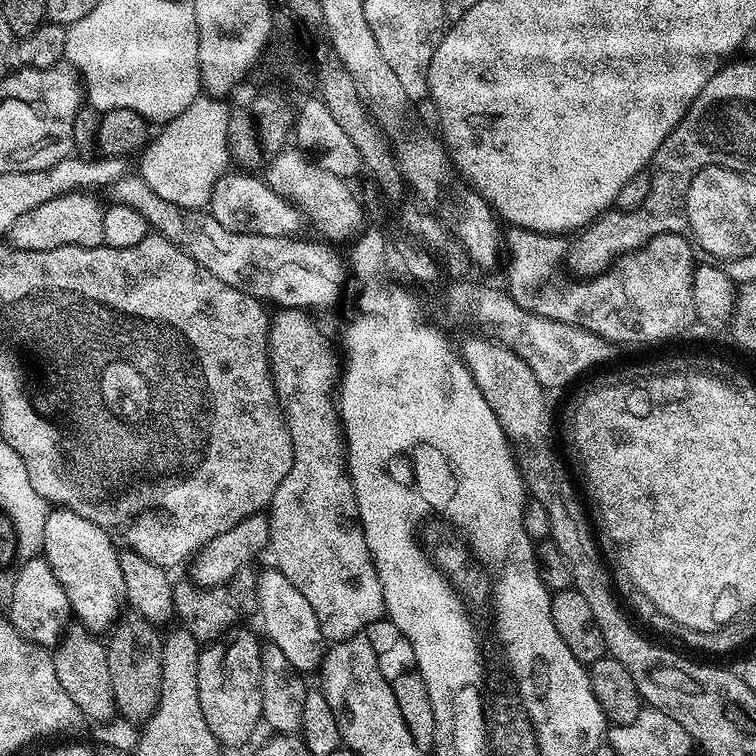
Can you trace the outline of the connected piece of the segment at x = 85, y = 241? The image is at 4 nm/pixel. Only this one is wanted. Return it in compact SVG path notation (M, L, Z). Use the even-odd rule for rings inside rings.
M91 191L68 193L64 197L53 198L29 210L14 222L7 233L13 248L22 250L54 250L58 246L77 244L83 248L99 248L102 238L102 218L105 205L95 200Z

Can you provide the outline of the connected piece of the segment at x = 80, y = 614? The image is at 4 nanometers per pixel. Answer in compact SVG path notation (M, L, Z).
M53 507L46 518L42 555L66 590L71 615L92 632L107 633L120 618L125 603L120 552L108 532L74 510Z

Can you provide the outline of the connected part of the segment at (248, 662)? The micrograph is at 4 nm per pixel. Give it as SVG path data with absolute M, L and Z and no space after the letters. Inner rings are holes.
M233 626L224 635L218 637L212 643L205 643L200 649L200 657L198 658L198 702L202 706L202 718L206 718L206 726L210 726L210 734L214 734L214 738L225 749L236 748L239 744L244 744L256 732L256 727L261 727L264 711L262 710L262 658L260 657L262 645L260 645L261 637L251 632L248 628L240 628L241 626Z

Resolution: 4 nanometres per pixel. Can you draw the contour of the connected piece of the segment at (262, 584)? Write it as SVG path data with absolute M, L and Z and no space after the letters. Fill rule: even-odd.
M279 570L259 573L258 600L260 602L259 619L264 619L263 635L272 639L271 647L275 651L286 654L290 666L294 666L301 674L309 674L324 663L326 641L318 618L314 614L314 606L294 590L294 586Z

